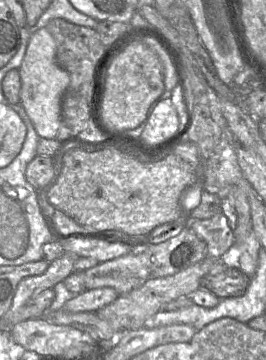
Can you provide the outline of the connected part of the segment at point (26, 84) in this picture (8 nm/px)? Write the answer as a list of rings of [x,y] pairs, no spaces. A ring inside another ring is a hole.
[[[46,27],[30,35],[19,73],[21,78],[20,103],[35,131],[41,138],[56,139],[60,126],[62,98],[70,83],[70,76],[57,61],[56,42]]]

